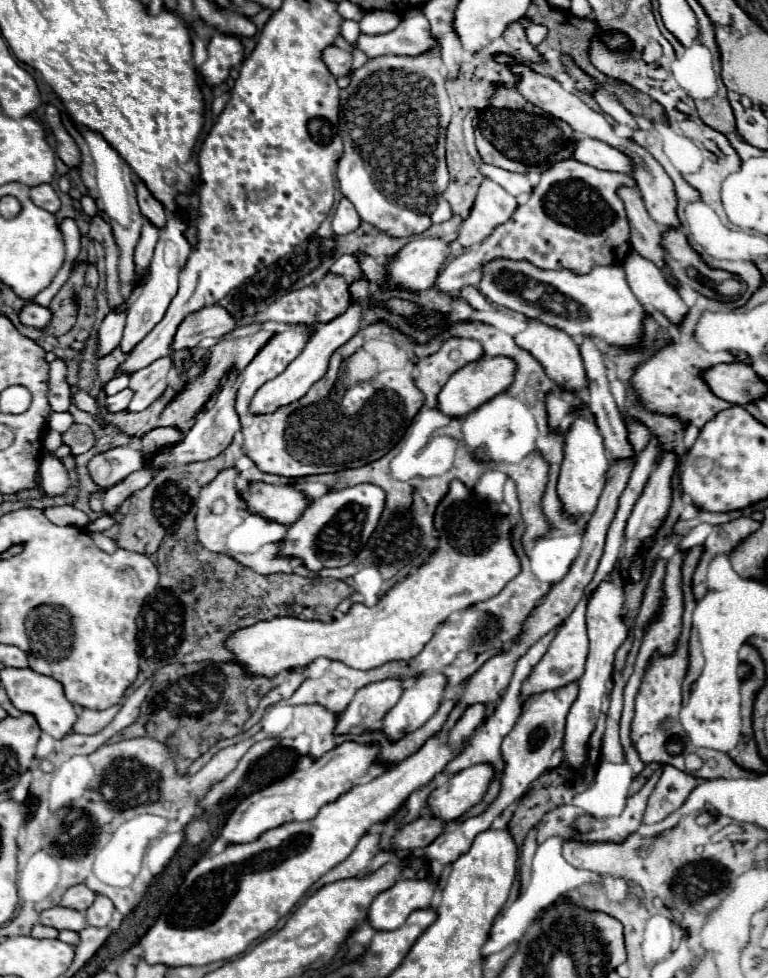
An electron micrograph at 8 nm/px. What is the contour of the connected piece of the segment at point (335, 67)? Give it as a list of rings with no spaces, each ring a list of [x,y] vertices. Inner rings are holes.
[[[328,45],[324,51],[322,51],[322,61],[326,63],[328,71],[334,75],[334,77],[340,77],[340,75],[348,75],[350,69],[352,69],[352,55],[336,45]]]

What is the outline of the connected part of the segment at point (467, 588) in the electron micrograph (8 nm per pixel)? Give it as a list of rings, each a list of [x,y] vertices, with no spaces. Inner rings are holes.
[[[452,481],[448,495],[442,499],[436,511],[436,531],[438,547],[434,555],[402,583],[396,583],[386,597],[382,597],[374,607],[354,605],[342,619],[330,623],[324,621],[304,621],[298,617],[276,617],[270,621],[260,621],[250,627],[236,629],[224,639],[224,647],[234,655],[234,661],[244,667],[248,675],[274,677],[284,669],[300,669],[310,665],[314,659],[326,657],[332,661],[342,661],[354,669],[376,669],[390,661],[412,659],[424,645],[432,639],[434,629],[454,611],[462,611],[474,603],[488,601],[498,595],[508,581],[520,573],[520,563],[510,543],[510,523],[496,509],[494,503],[480,499],[474,491],[466,489],[460,481]]]

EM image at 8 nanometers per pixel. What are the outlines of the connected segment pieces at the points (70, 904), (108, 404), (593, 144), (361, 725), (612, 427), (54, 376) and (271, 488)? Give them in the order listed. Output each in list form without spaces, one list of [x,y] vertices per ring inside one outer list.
[[[74,885],[64,893],[60,905],[84,913],[94,903],[94,897],[96,897],[96,893],[90,891],[86,885]]]
[[[124,389],[124,391],[120,391],[118,395],[108,397],[108,399],[104,401],[104,409],[106,409],[108,413],[122,411],[122,409],[126,409],[126,407],[128,407],[130,399],[132,399],[132,391],[130,391],[130,389]]]
[[[578,137],[574,145],[574,159],[604,171],[616,171],[616,173],[632,171],[632,161],[624,153],[602,141],[594,141],[588,137]]]
[[[386,679],[362,687],[342,715],[338,715],[334,735],[362,735],[380,729],[384,715],[398,703],[400,695],[402,683],[398,679]]]
[[[586,339],[582,345],[580,345],[580,353],[582,353],[582,359],[584,359],[584,367],[586,367],[586,377],[588,377],[588,393],[590,393],[590,411],[596,415],[596,421],[598,421],[598,429],[604,437],[604,445],[610,453],[610,459],[612,461],[622,461],[622,459],[632,459],[636,457],[630,441],[628,441],[628,429],[626,429],[626,421],[622,417],[622,413],[618,411],[616,407],[616,401],[612,397],[612,391],[610,391],[610,383],[608,383],[608,377],[606,377],[606,363],[604,363],[604,355],[594,347],[594,343],[590,339]]]
[[[56,359],[50,365],[50,393],[48,393],[52,411],[68,411],[72,403],[72,389],[66,383],[66,363]]]
[[[250,483],[246,507],[268,521],[292,525],[306,509],[306,497],[292,485]]]

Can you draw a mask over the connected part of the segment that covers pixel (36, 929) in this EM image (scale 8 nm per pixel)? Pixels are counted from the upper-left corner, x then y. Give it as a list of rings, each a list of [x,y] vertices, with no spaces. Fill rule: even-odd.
[[[34,925],[30,935],[36,937],[36,939],[56,939],[58,937],[58,931],[52,929],[52,927],[46,927],[46,925]]]

